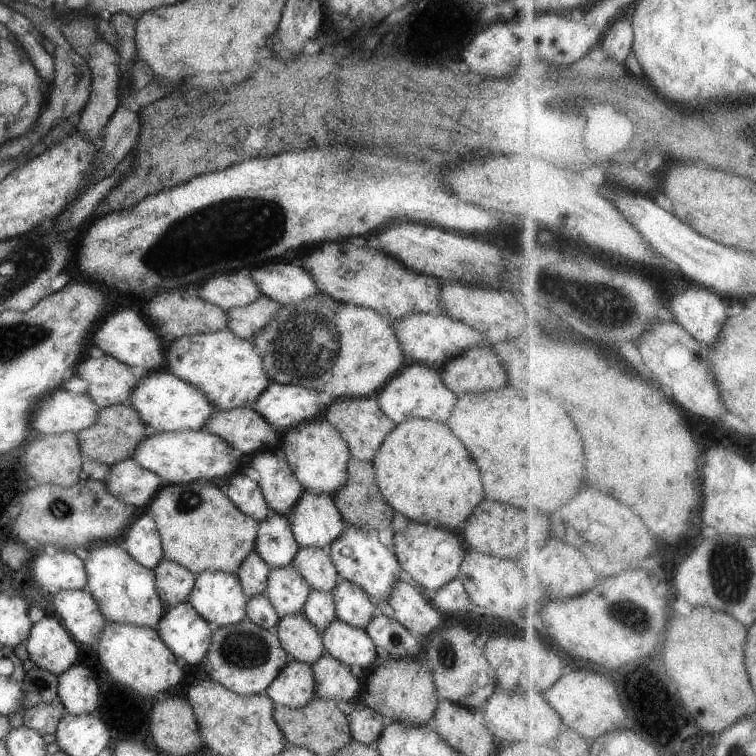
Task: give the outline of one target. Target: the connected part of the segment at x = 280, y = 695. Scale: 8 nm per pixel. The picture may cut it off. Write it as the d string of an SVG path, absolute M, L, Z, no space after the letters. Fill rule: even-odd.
M290 658L264 693L275 705L302 708L314 698L315 692L311 665Z

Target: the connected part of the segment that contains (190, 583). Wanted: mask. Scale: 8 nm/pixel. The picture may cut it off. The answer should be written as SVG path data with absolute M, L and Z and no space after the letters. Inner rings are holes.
M166 559L154 568L154 572L158 596L167 608L188 600L196 582L193 572Z

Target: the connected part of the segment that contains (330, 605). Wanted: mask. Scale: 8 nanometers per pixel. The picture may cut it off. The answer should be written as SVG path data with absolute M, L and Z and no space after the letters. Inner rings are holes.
M312 589L302 613L319 632L322 632L337 619L333 594Z

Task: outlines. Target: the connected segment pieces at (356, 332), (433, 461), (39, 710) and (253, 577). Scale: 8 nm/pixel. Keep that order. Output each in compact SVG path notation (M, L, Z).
M322 293L296 304L282 305L270 324L266 324L251 341L260 352L264 372L271 383L328 392L335 399L376 396L378 390L407 364L400 340L387 317L380 316L372 308L346 304Z
M408 420L400 424L378 448L372 460L376 484L383 500L409 520L456 532L470 512L484 500L480 472L464 444L446 424Z
M56 699L50 704L37 704L22 712L23 724L35 730L38 734L54 734L57 732L57 725L62 716L67 713L66 708Z
M252 550L242 560L236 574L249 599L260 596L266 590L266 580L270 574L270 568L270 564L264 562L255 550Z

